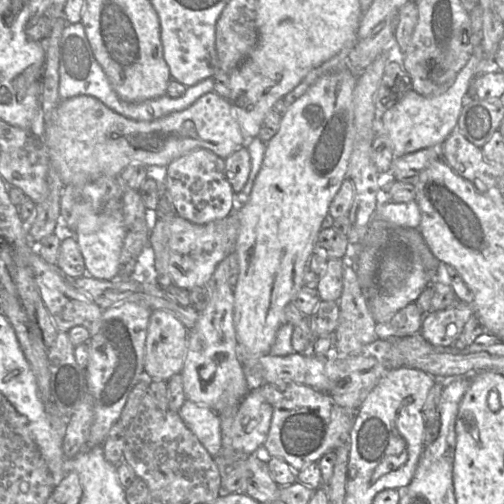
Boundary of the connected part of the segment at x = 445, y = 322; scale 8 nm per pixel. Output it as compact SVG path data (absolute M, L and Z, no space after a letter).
M461 302L444 310L428 312L422 319L420 334L434 346L453 346L472 313L471 307Z

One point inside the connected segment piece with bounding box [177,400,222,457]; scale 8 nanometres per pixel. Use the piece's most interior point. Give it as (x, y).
(203, 422)

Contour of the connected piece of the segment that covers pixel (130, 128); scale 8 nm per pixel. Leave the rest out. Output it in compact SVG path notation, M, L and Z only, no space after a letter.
M215 91L202 95L184 110L152 121L129 119L93 96L74 96L59 102L51 115L51 120L45 124L42 137L50 163L59 173L64 185L85 184L100 176L117 176L130 164L166 167L175 159L199 148L208 149L225 159L246 145L246 138L233 113L231 103Z

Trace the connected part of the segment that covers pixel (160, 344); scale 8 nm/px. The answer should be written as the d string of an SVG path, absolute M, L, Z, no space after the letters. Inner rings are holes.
M164 309L152 310L145 343L144 370L153 380L167 381L180 374L187 353L188 329L172 313Z

